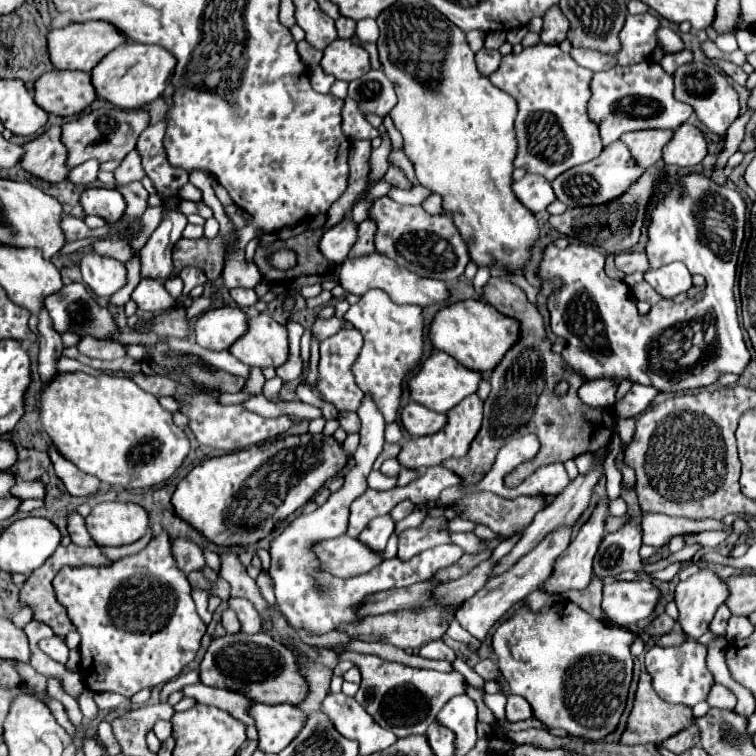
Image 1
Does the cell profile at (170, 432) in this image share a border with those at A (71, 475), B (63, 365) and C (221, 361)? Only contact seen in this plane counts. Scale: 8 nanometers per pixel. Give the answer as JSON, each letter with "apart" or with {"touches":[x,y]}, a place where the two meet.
{"A":{"touches":[75,465]},"B":{"touches":[74,371]},"C":"apart"}

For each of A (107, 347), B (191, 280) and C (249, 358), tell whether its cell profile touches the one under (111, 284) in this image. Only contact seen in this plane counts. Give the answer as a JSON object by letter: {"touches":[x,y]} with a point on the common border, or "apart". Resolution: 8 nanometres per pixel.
{"A":"apart","B":"apart","C":"apart"}

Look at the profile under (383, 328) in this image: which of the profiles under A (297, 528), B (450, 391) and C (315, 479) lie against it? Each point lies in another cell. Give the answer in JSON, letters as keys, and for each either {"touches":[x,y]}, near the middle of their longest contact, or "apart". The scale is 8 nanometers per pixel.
{"A":{"touches":[377,406]},"B":{"touches":[414,370]},"C":"apart"}

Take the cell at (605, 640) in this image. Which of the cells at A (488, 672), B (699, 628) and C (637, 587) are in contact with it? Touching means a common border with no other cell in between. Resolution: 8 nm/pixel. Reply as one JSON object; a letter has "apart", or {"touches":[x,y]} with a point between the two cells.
{"A":{"touches":[497,667]},"B":"apart","C":{"touches":[614,624]}}

